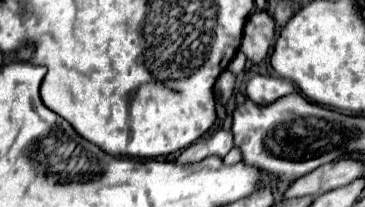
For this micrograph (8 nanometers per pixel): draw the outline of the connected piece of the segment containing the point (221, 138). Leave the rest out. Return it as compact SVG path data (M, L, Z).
M214 132L208 134L200 140L196 140L196 144L188 146L180 156L178 162L180 164L190 164L190 162L198 162L204 156L220 156L224 158L224 154L228 154L228 150L232 148L232 134L230 132Z

